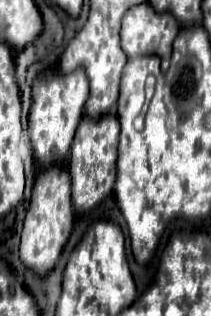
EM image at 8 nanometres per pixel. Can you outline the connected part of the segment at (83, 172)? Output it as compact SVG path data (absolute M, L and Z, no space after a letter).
M102 116L100 120L84 118L76 130L72 142L68 172L72 178L72 204L78 214L86 214L106 200L116 180L116 154L118 154L120 122L114 116Z

